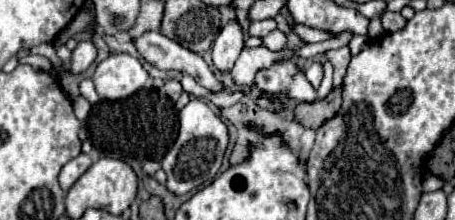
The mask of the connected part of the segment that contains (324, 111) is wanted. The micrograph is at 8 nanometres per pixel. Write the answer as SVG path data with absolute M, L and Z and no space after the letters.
M334 89L326 99L322 101L314 101L314 103L298 103L294 107L294 119L308 127L308 129L318 129L324 121L332 119L338 111L340 111L340 97L342 89Z

